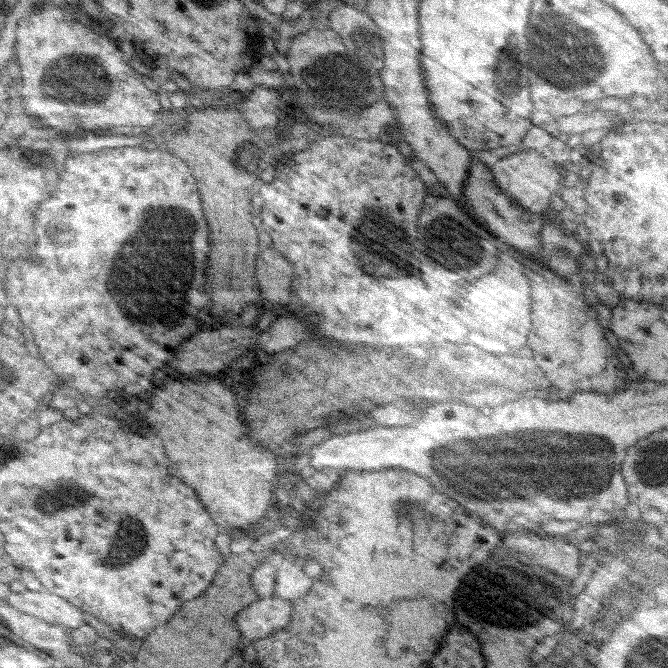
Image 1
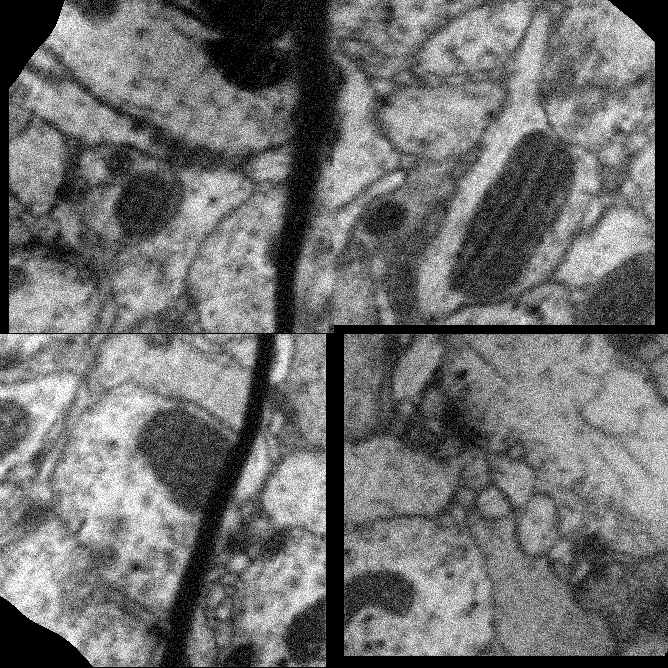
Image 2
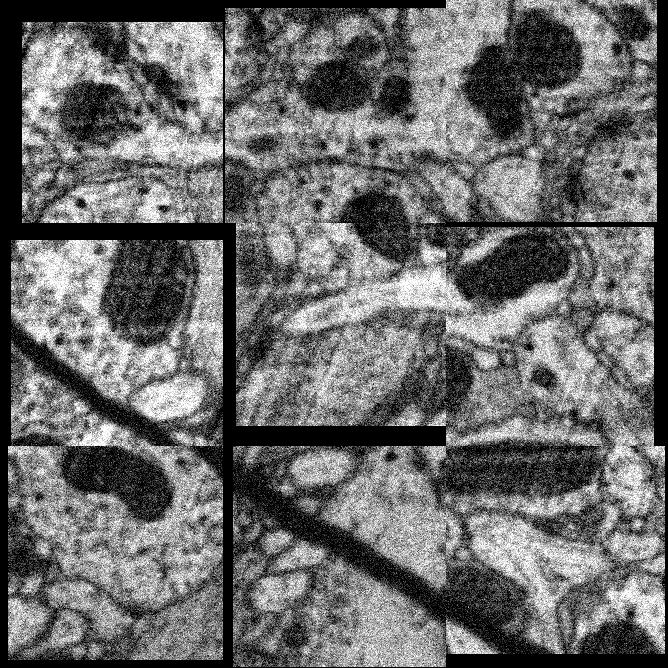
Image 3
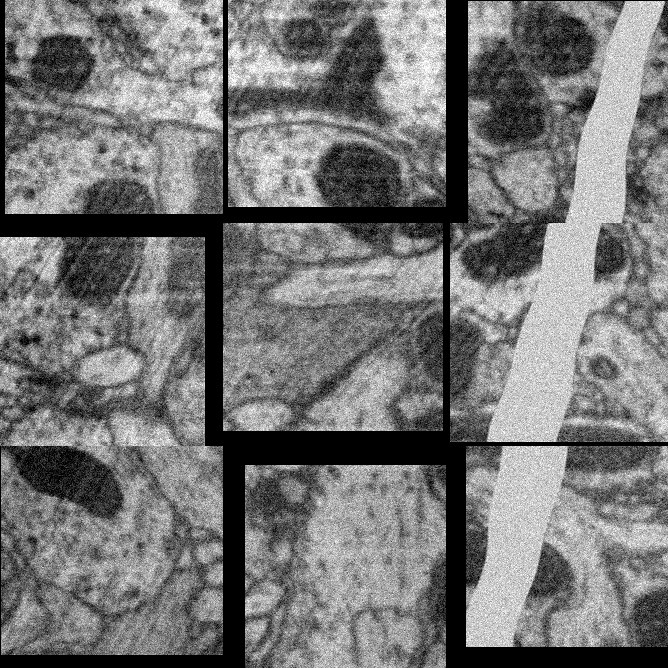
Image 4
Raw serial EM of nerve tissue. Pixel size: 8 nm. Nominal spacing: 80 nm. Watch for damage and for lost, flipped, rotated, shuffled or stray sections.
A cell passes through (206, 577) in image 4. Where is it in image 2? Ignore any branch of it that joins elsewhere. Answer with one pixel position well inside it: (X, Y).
(514, 478)

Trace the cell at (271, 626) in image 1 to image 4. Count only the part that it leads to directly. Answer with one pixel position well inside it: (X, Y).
(213, 606)

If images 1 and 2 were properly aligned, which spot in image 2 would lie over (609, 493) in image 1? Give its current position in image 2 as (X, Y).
(582, 161)

